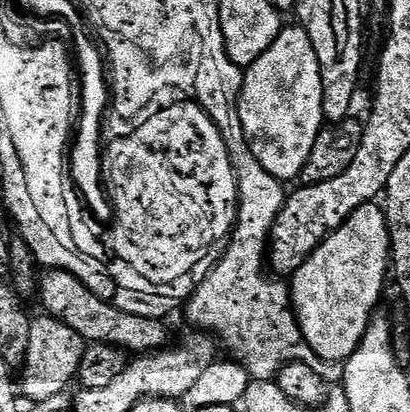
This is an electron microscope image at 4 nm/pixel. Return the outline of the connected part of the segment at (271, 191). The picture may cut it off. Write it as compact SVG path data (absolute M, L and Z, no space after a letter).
M208 43L208 45L204 45L204 49L202 49L202 59L196 59L196 65L198 65L198 69L194 71L194 89L198 89L198 95L193 100L193 102L200 104L202 108L206 111L206 116L210 118L211 121L216 124L218 127L218 134L220 138L222 138L226 142L226 151L230 154L230 164L234 167L234 176L238 179L238 221L234 224L233 232L225 244L224 250L221 252L220 258L215 262L214 266L211 267L210 272L206 274L202 278L202 282L197 284L189 292L190 300L185 301L184 303L184 311L186 307L186 315L190 318L190 323L192 326L196 327L199 332L209 333L215 340L220 341L221 346L224 348L226 346L226 351L231 360L233 362L238 363L245 369L247 373L250 374L251 380L254 381L262 381L268 382L270 380L277 380L278 374L280 373L280 369L284 365L288 365L289 363L303 363L304 365L308 365L314 372L320 373L320 377L324 377L327 381L338 381L343 378L344 371L339 364L329 363L328 361L324 361L320 356L318 356L313 349L308 345L308 341L304 337L304 333L300 329L300 325L298 324L298 319L294 315L294 305L290 301L290 289L289 286L281 278L275 277L273 274L268 273L268 248L270 245L270 230L272 229L272 225L276 221L276 217L280 213L280 209L282 206L286 204L286 196L287 192L285 190L282 191L283 184L276 178L272 177L267 171L264 169L264 165L260 165L260 161L256 161L256 157L252 157L252 149L248 145L248 141L246 140L246 134L244 133L244 129L242 128L242 122L240 121L240 113L238 112L238 98L240 97L240 93L242 92L242 80L244 78L243 68L238 67L235 63L230 60L228 57L228 53L226 52L226 46L224 43Z

